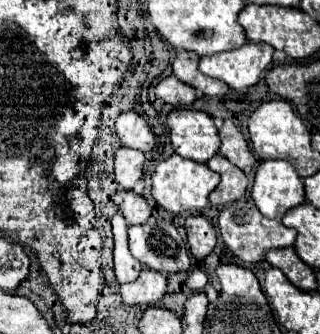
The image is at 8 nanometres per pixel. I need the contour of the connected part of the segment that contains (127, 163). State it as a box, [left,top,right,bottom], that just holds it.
[114,148,144,190]

